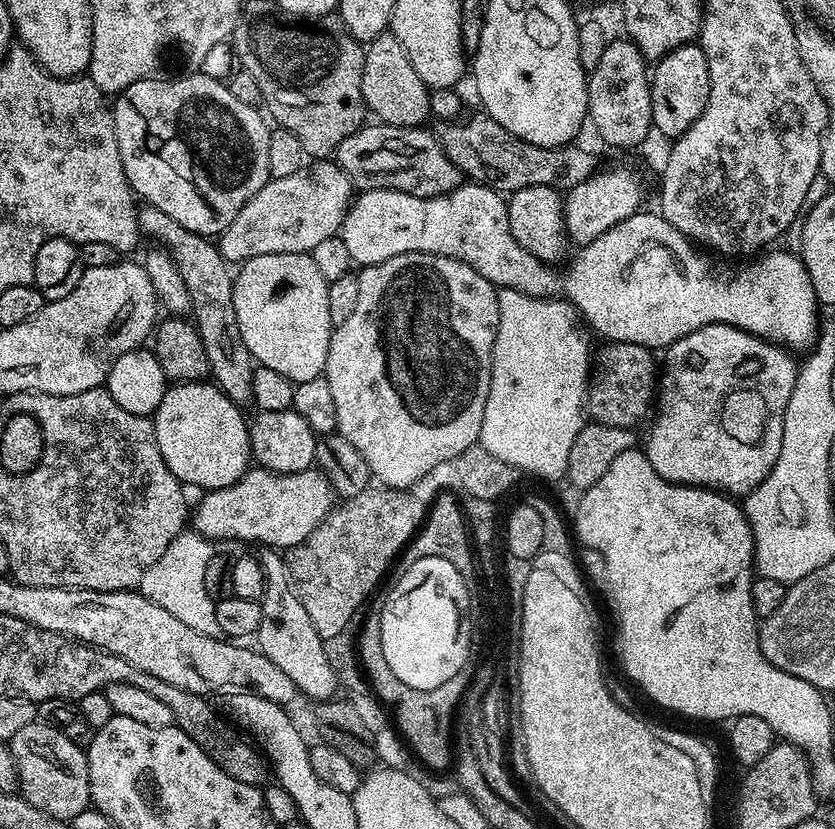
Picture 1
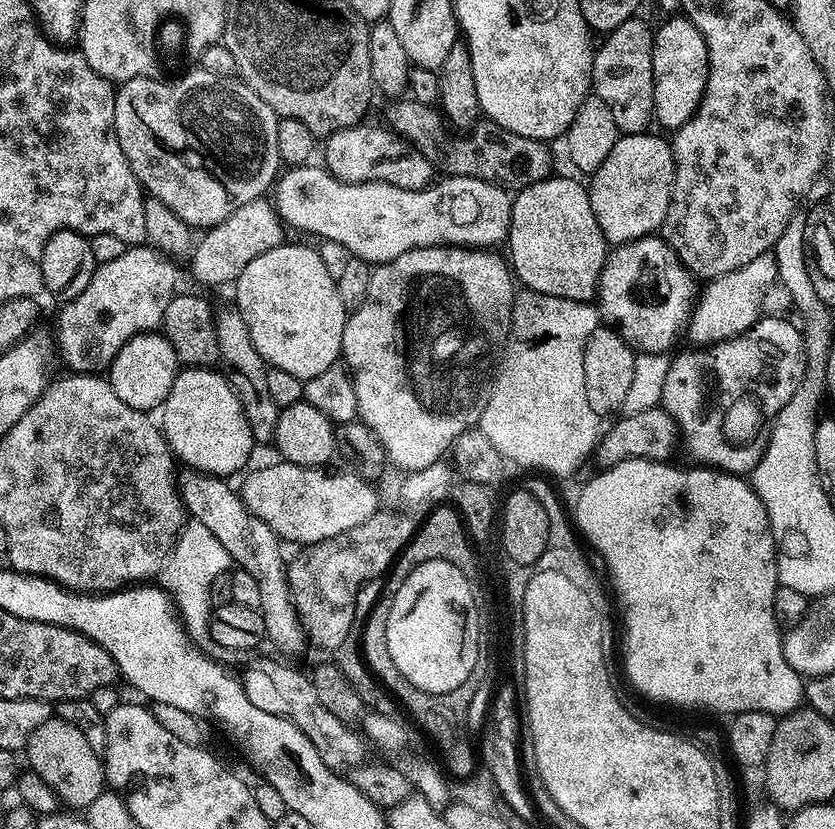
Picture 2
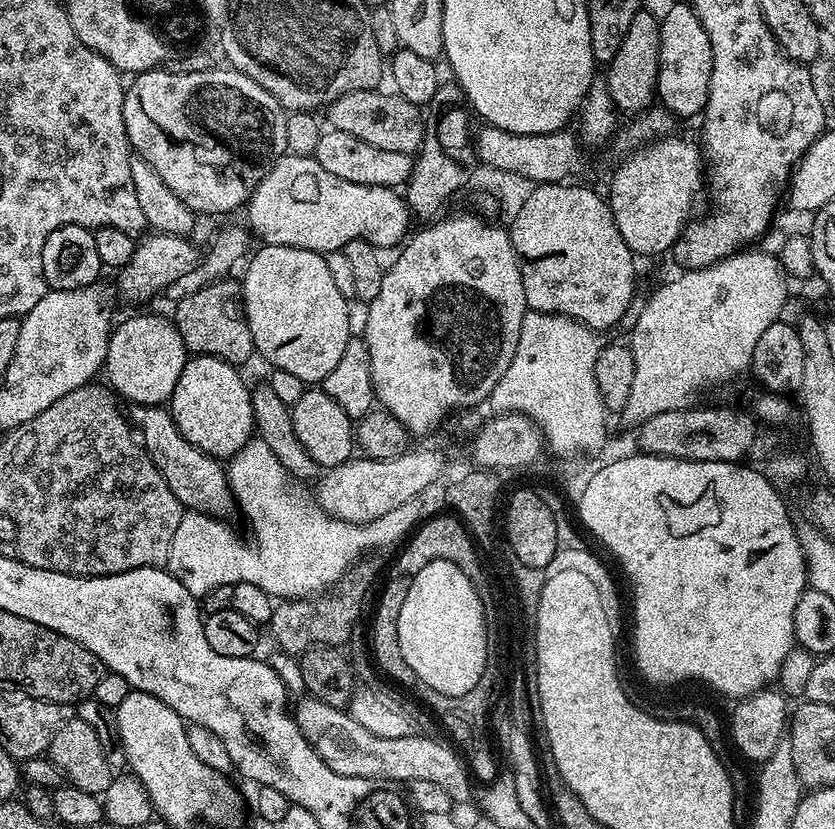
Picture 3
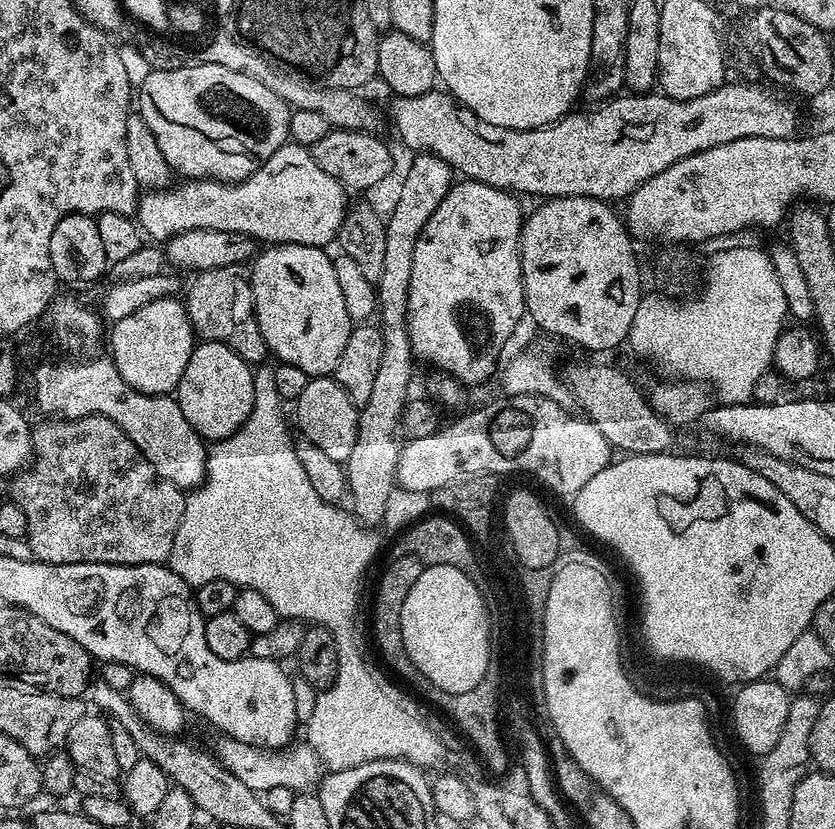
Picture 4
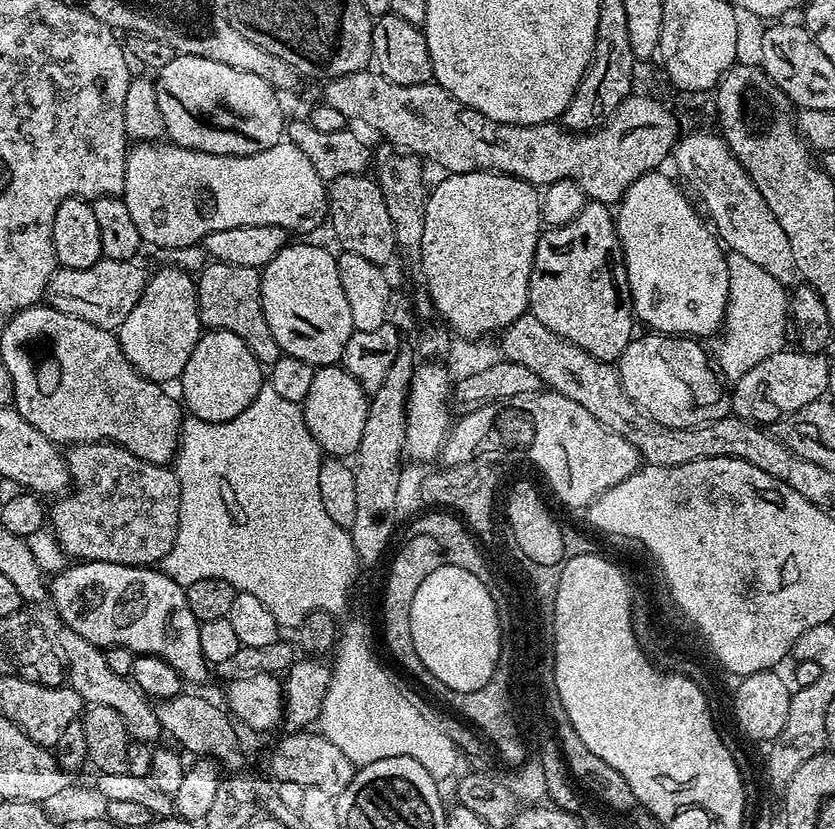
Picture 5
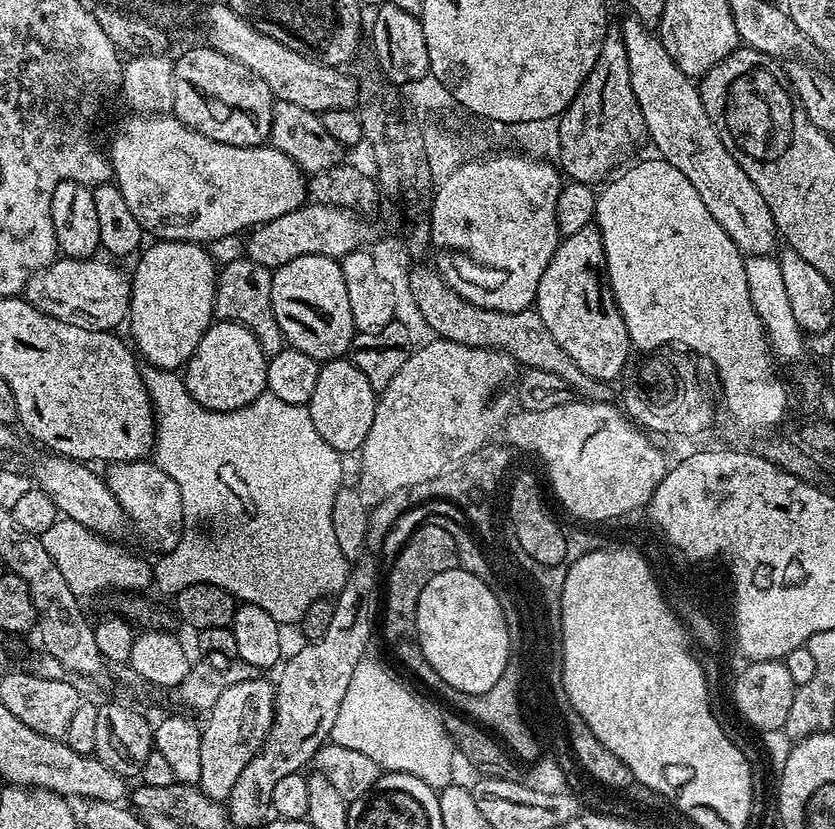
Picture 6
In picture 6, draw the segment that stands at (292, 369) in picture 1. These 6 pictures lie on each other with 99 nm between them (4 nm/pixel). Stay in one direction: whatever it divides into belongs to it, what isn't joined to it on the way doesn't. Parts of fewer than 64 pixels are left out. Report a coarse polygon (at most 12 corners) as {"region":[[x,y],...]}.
{"region":[[339,259],[273,271],[274,318],[291,347],[323,362],[356,327]]}

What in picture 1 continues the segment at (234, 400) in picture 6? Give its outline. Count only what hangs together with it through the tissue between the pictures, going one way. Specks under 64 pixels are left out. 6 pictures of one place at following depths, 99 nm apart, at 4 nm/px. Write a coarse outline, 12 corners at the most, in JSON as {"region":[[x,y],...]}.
{"region":[[212,382],[173,383],[166,466],[211,490],[250,467],[249,421]]}

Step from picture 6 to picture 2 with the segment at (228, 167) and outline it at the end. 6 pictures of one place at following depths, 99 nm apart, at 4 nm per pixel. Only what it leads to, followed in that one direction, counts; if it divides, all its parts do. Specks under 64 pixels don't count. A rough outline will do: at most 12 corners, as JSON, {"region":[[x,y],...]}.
{"region":[[292,166],[289,229],[373,266],[415,248],[492,250],[510,196],[469,176],[422,190]]}

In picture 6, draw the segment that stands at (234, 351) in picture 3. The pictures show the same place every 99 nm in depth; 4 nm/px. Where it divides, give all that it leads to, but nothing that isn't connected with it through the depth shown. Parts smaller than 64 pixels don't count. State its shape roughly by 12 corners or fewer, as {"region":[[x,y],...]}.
{"region":[[241,258],[216,277],[212,311],[250,329],[267,357],[286,347],[273,269]]}

